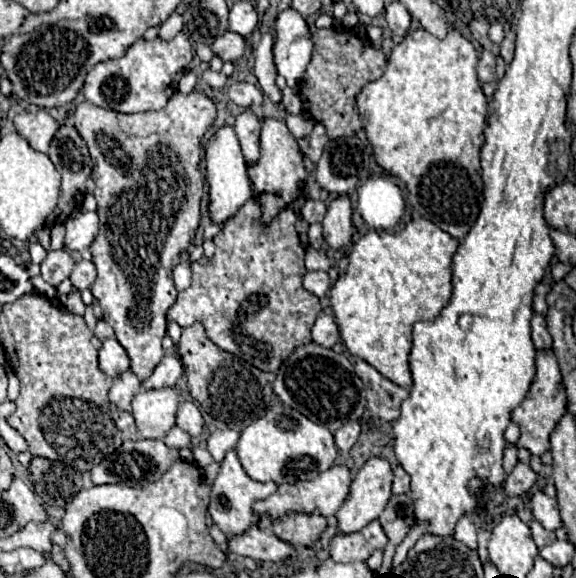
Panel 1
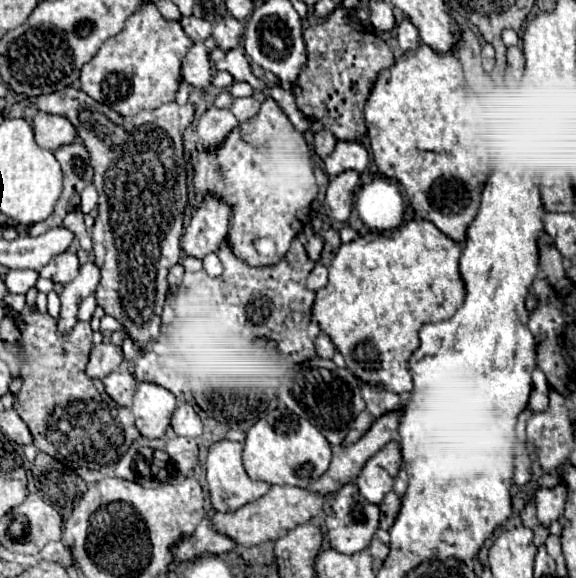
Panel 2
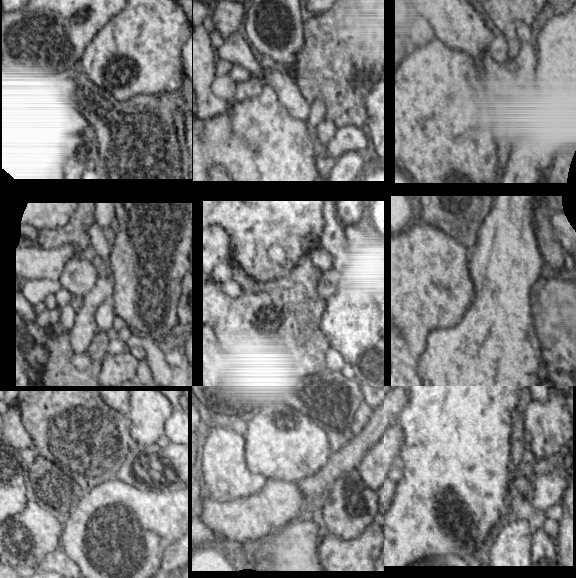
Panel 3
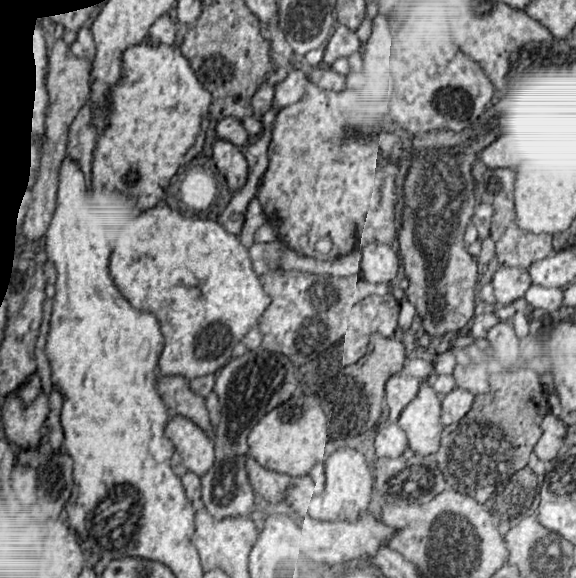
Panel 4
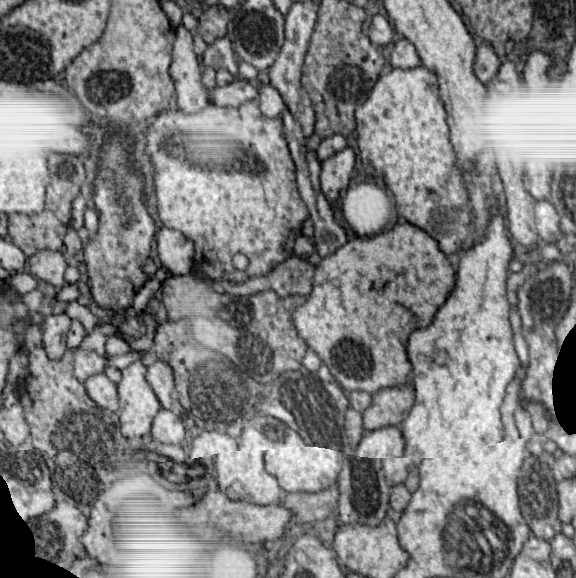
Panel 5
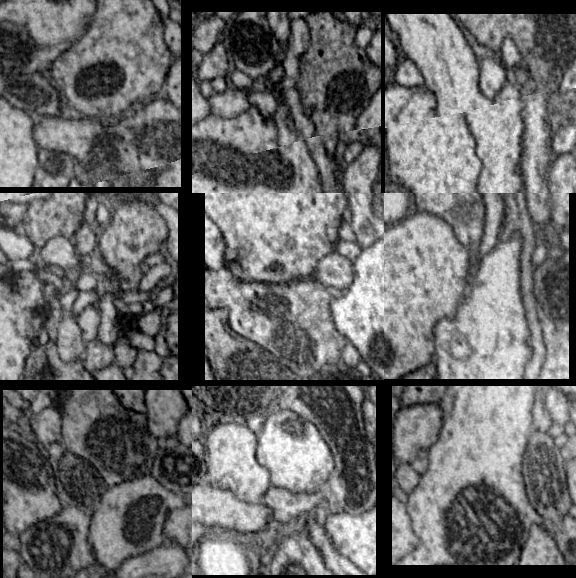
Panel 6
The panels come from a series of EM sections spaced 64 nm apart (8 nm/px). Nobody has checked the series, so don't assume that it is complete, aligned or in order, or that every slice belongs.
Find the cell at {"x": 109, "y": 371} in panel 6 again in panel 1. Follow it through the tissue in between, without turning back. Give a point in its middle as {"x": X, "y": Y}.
{"x": 125, "y": 387}

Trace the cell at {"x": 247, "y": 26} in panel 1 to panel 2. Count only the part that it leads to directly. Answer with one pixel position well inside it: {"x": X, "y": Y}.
{"x": 240, "y": 6}

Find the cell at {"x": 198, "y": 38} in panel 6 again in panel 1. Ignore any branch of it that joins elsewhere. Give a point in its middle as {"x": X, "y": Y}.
{"x": 230, "y": 48}

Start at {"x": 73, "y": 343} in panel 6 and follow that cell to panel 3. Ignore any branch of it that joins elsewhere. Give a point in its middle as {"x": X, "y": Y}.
{"x": 85, "y": 329}

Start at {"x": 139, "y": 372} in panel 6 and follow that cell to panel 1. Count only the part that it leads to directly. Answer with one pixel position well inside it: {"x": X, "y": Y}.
{"x": 155, "y": 410}

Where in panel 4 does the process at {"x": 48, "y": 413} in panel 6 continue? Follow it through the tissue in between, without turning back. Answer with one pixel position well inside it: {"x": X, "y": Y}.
{"x": 553, "y": 432}

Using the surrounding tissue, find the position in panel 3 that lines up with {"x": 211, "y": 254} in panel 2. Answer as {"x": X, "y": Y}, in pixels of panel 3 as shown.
{"x": 221, "y": 262}

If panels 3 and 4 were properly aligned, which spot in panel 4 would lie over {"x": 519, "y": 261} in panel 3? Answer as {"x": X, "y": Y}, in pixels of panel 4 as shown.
{"x": 64, "y": 241}

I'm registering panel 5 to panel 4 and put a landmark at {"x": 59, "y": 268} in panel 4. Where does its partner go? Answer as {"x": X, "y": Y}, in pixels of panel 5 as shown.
{"x": 504, "y": 286}

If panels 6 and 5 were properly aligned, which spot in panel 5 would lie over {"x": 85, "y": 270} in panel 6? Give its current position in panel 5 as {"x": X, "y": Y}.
{"x": 72, "y": 279}

